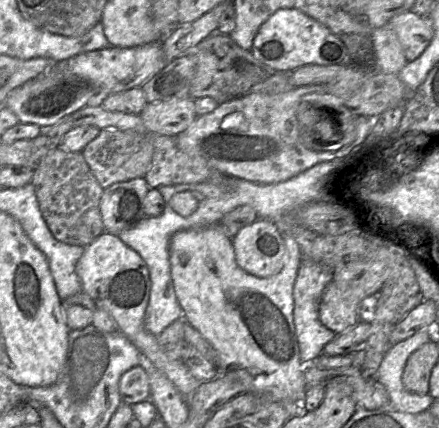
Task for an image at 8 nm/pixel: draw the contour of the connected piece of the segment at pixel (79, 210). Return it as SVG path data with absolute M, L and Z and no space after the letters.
M54 149L36 166L32 183L42 216L58 241L86 247L105 231L99 207L104 189L82 152Z

